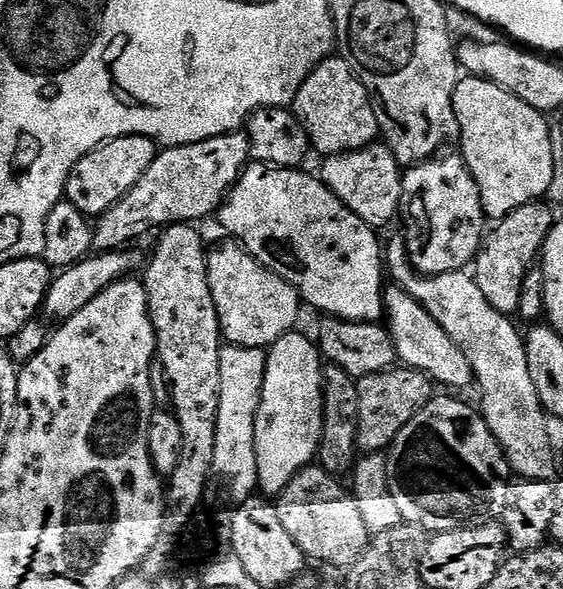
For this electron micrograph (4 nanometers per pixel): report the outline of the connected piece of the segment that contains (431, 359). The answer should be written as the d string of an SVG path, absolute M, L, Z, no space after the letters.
M388 285L384 289L384 313L386 316L386 330L392 336L392 344L396 347L397 360L403 366L412 368L413 371L420 371L423 375L429 376L433 384L442 386L444 389L452 389L448 387L472 387L474 380L472 378L472 370L470 369L470 361L466 361L466 357L462 357L462 349L458 349L458 345L454 345L454 341L450 341L450 337L446 337L446 329L442 329L442 325L438 325L438 321L434 321L434 317L430 317L430 313L426 313L426 309L422 309L422 305L418 301L414 301L414 297L410 297L410 293L399 285Z

